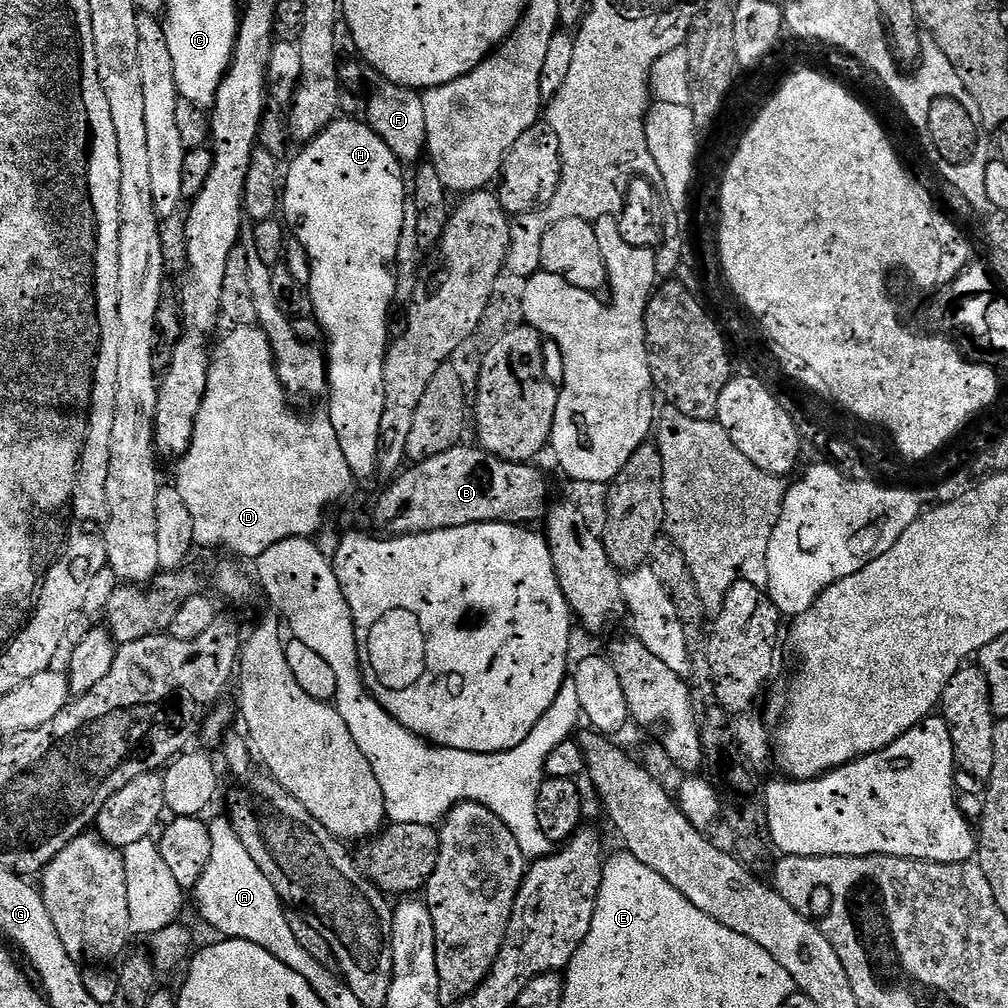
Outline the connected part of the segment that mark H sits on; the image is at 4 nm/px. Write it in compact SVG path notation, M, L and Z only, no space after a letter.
M337 118L333 120L332 125L326 130L322 130L318 135L309 140L307 144L299 149L300 153L296 156L296 161L288 168L288 177L283 177L282 180L282 215L283 223L286 225L287 231L298 241L302 242L302 246L306 250L306 254L310 260L310 282L306 285L306 300L310 305L310 312L316 315L316 320L320 323L322 331L328 335L328 344L326 343L326 359L328 361L328 390L326 393L326 401L328 400L328 408L326 408L326 415L330 418L330 422L334 426L334 434L338 434L338 446L342 446L342 454L346 454L346 462L350 466L353 477L360 478L360 476L368 476L375 468L378 468L378 457L382 451L382 437L380 435L380 427L382 426L382 414L384 413L384 360L388 357L388 350L390 347L390 335L388 336L388 311L394 308L393 300L395 298L396 278L397 273L394 271L396 267L396 255L398 254L398 242L402 235L403 224L403 204L406 199L406 172L400 163L400 159L396 157L390 150L390 146L386 146L386 142L382 142L382 138L378 138L378 134L374 134L374 130L368 127L367 123L356 120L343 120Z

